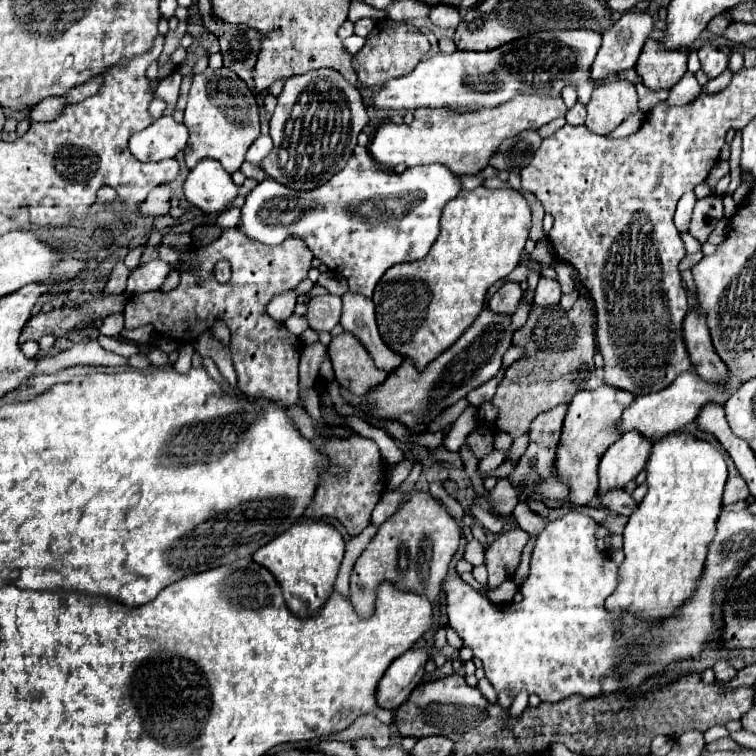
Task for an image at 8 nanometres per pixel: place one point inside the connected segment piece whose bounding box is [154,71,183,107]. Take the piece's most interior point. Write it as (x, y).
(168, 90)

